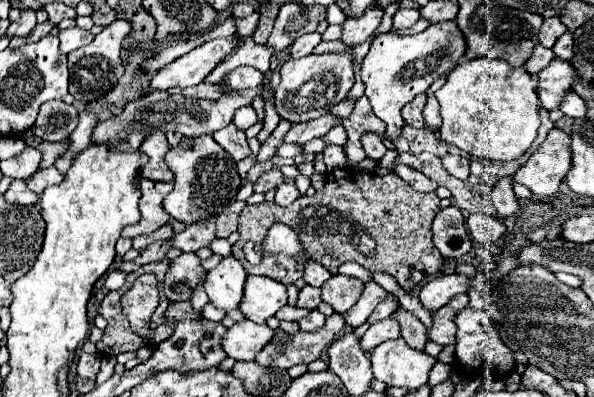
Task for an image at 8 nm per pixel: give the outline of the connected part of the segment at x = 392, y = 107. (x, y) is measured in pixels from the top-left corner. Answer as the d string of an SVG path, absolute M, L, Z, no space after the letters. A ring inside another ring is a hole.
M438 22L414 36L400 36L396 32L380 34L370 52L362 60L360 78L364 82L364 96L370 100L374 114L386 122L384 138L392 142L402 134L402 106L414 96L426 92L436 76L448 74L466 52L466 42L456 22Z

